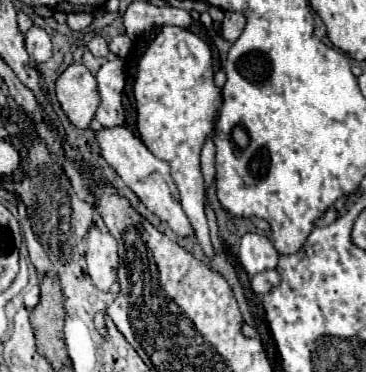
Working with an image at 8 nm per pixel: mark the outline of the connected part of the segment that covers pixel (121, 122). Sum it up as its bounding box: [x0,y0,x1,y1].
[95,58,125,128]

